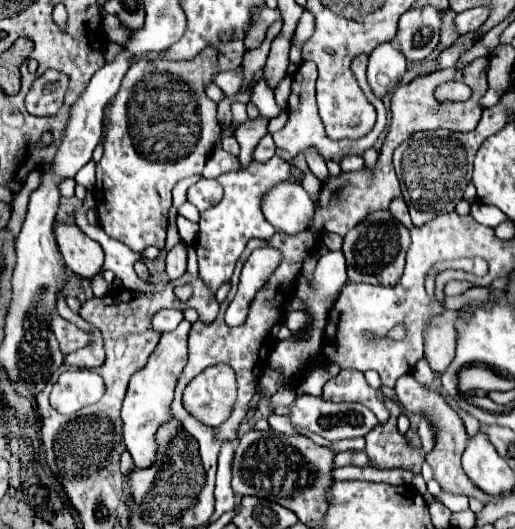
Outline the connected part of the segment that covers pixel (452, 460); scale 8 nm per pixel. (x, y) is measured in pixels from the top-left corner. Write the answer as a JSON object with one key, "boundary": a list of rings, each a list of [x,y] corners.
{"boundary":[[[403,375],[397,379],[397,385],[395,385],[395,391],[397,391],[397,399],[399,403],[409,411],[409,413],[417,413],[421,417],[425,417],[433,431],[435,431],[435,447],[433,451],[427,454],[425,461],[433,467],[433,475],[435,475],[435,481],[441,485],[443,491],[449,491],[449,493],[459,493],[459,495],[473,495],[477,497],[479,501],[487,503],[487,501],[495,501],[499,497],[489,497],[487,493],[481,493],[471,481],[469,477],[465,477],[465,471],[461,467],[461,455],[465,451],[465,445],[469,441],[467,433],[465,433],[465,425],[459,417],[459,413],[445,401],[443,395],[439,395],[439,391],[431,391],[431,389],[425,389],[423,385],[419,385],[413,375]]]}

